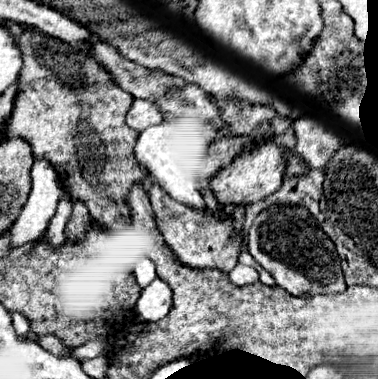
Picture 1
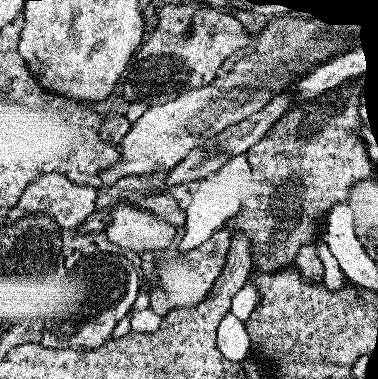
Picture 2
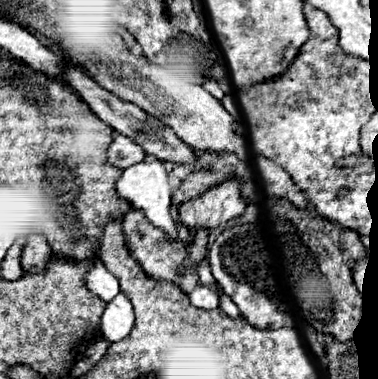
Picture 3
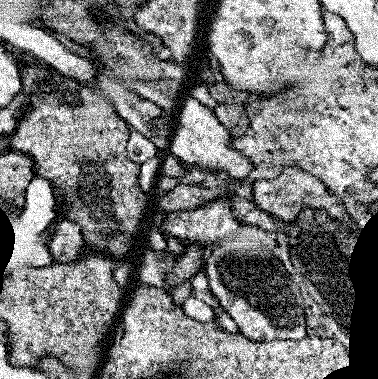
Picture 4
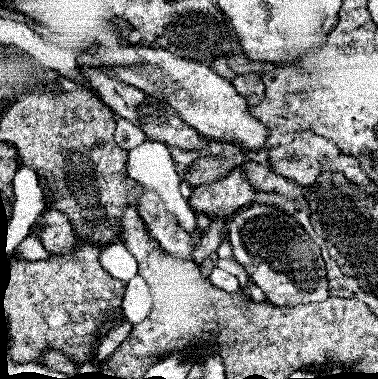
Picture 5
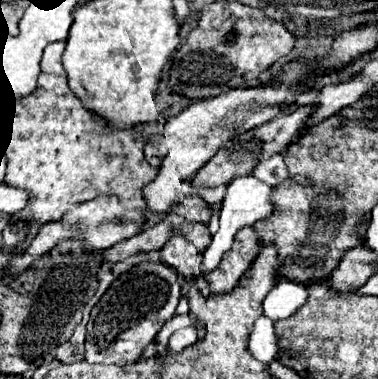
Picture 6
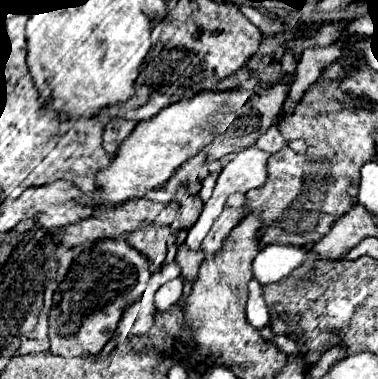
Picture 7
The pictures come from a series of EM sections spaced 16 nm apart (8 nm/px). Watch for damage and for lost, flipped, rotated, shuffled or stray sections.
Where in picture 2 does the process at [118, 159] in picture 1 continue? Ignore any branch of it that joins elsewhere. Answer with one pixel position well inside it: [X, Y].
[313, 158]

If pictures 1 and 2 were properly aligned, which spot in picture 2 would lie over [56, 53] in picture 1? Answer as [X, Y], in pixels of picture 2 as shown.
[327, 103]

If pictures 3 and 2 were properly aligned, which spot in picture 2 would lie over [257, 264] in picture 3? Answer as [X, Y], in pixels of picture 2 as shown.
[96, 291]

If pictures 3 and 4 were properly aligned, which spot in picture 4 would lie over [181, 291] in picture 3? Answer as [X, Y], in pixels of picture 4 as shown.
[173, 301]

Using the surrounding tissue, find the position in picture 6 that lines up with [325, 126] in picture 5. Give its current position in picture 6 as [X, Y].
[81, 191]

